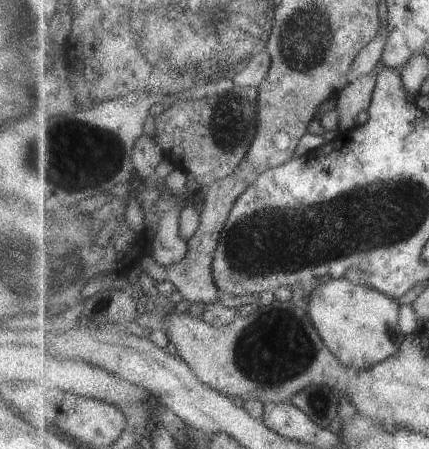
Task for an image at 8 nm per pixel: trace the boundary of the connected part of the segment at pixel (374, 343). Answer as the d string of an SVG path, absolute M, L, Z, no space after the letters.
M335 279L322 284L311 293L309 300L305 299L305 301L307 303L306 311L320 335L323 336L327 346L345 364L357 370L367 370L387 360L395 351L400 349L407 338L400 327L400 301L375 287L354 283L351 279Z

